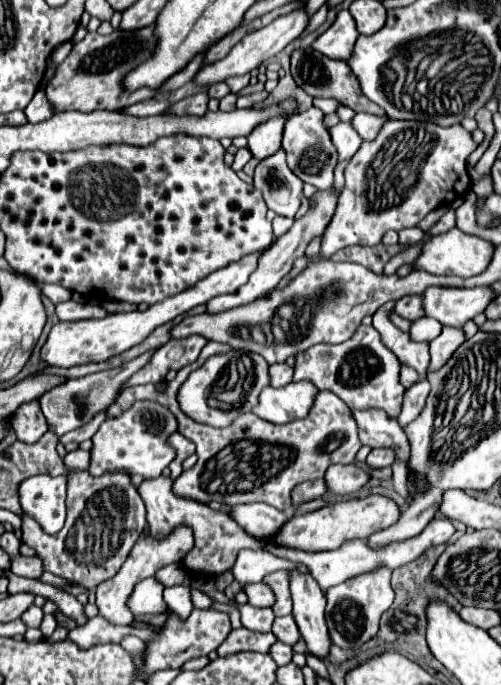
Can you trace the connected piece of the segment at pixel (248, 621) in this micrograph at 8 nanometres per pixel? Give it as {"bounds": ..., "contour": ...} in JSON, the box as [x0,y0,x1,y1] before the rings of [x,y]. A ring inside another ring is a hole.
{"bounds":[240,604,276,632],"contour":[[[250,604],[240,606],[240,614],[242,614],[242,626],[252,632],[270,632],[272,622],[276,618],[272,608],[256,608]]]}

